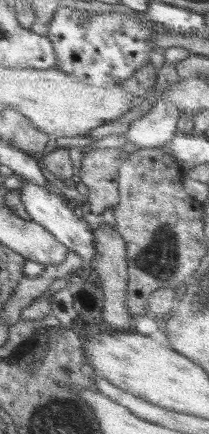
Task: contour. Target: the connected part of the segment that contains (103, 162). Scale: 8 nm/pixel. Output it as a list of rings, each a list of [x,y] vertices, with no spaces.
[[[122,147],[84,149],[82,166],[75,175],[76,181],[82,181],[88,187],[90,212],[100,215],[118,203],[117,177],[120,165],[128,155],[130,153]]]

